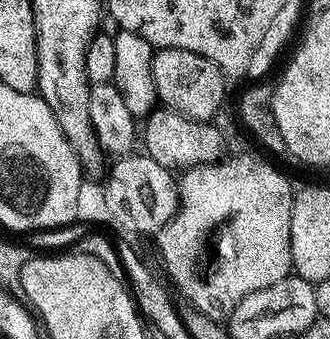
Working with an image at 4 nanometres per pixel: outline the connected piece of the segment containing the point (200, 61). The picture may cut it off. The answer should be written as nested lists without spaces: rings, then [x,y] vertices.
[[[182,48],[157,49],[152,68],[156,97],[167,109],[199,122],[215,119],[215,114],[224,102],[226,79],[213,62],[206,60],[206,56],[198,56]]]

